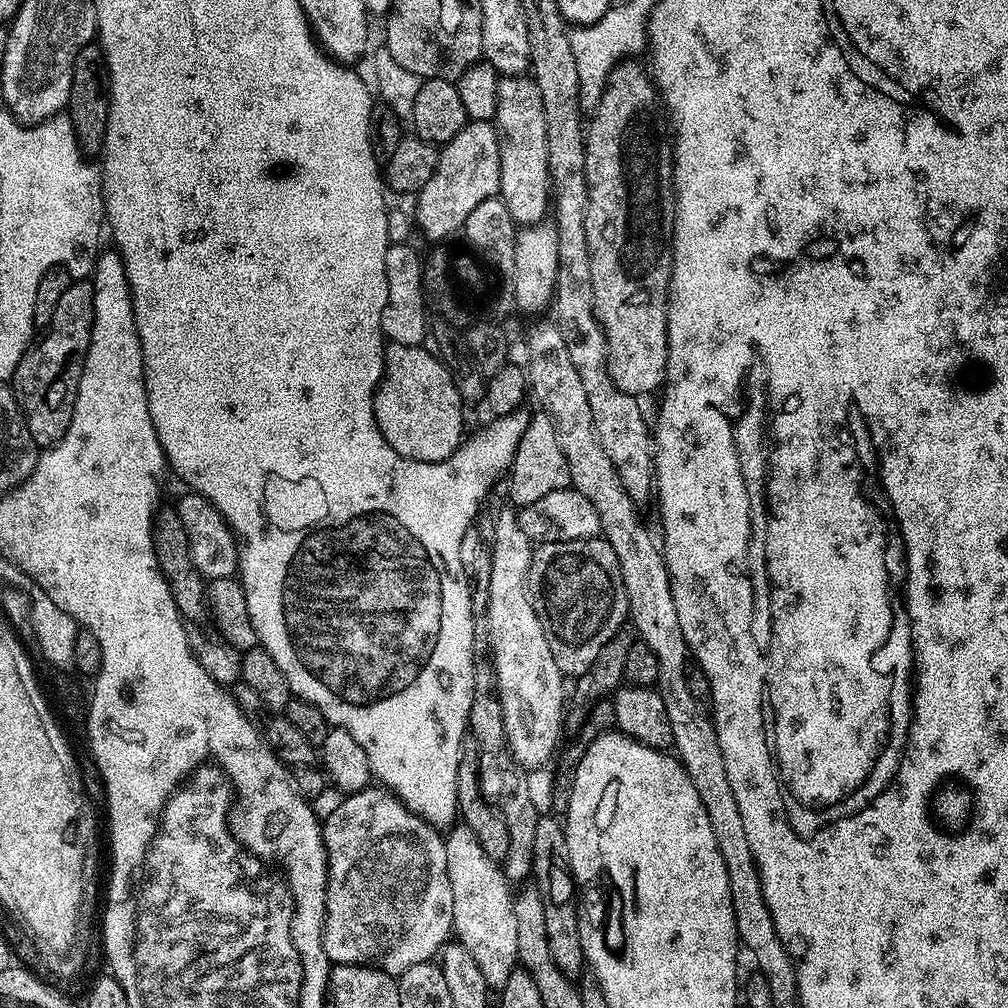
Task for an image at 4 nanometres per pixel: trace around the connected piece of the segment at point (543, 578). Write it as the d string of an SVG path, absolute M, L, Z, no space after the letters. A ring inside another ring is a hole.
M603 538L540 544L532 553L530 580L533 585L544 584L544 605L538 611L558 670L568 678L586 674L598 650L629 619L626 586L614 550Z

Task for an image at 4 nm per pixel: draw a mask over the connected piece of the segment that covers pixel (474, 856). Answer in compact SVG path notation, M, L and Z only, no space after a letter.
M463 822L447 829L444 845L446 870L454 896L452 931L455 939L466 946L489 989L499 990L518 962L518 922L512 909L514 892L511 887L508 889L510 880L503 867L491 860L482 846L478 846L474 834Z

